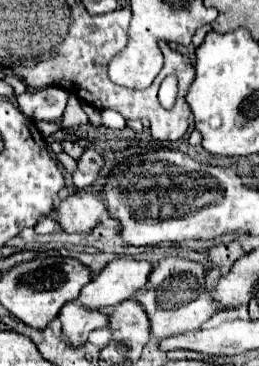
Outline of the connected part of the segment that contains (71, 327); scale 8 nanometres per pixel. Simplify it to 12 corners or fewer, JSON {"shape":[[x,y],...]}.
{"shape":[[66,304],[58,314],[70,346],[108,326],[108,314]]}

